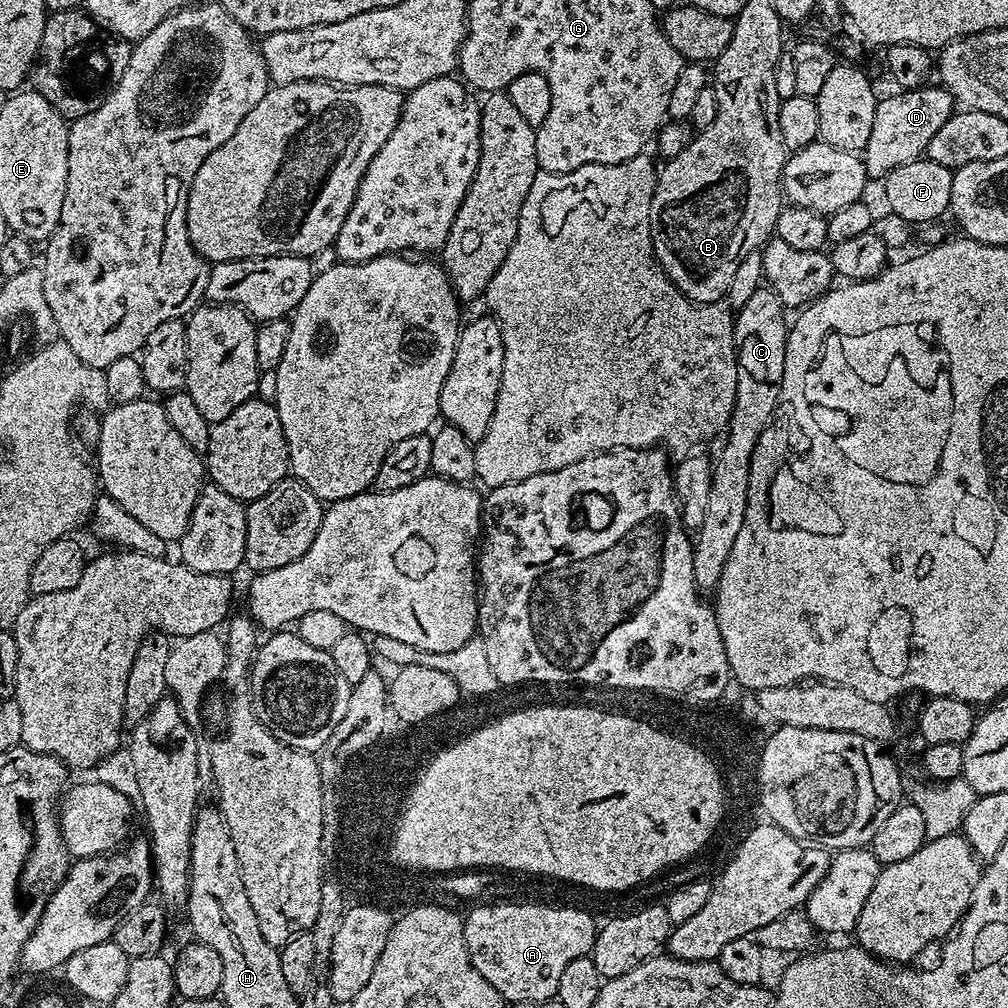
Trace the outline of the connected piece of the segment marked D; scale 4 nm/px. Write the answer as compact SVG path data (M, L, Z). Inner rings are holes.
M943 86L932 87L896 90L885 100L884 97L877 99L870 142L866 142L862 153L869 177L883 178L898 166L921 159L927 153L930 138L942 130L942 122L950 119L954 111L952 95Z

